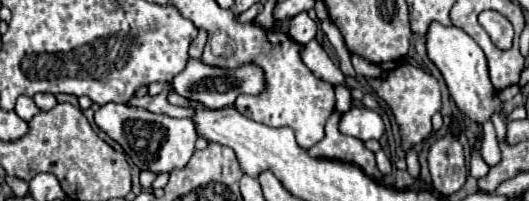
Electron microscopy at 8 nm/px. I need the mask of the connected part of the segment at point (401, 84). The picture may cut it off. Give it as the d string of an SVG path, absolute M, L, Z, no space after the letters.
M401 65L385 79L367 79L373 91L391 107L397 125L403 135L403 149L411 149L413 145L421 143L431 135L431 117L441 109L441 93L439 93L439 83L433 75L425 73L423 69L417 69L413 65Z

